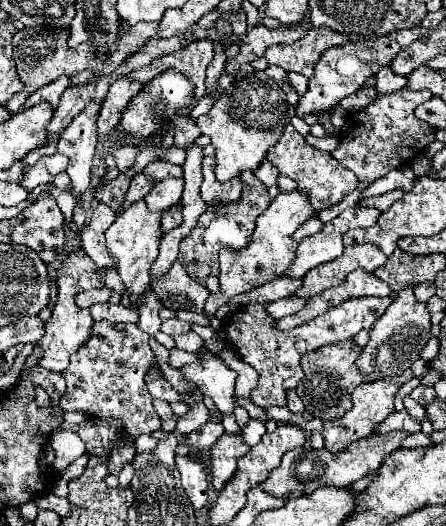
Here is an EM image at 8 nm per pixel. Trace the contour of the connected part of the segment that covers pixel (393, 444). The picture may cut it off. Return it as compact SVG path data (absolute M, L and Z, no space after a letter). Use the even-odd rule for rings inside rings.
M391 431L387 435L369 435L365 439L359 439L355 441L353 445L349 445L347 451L343 453L331 453L327 449L313 449L313 447L301 447L301 449L293 449L289 453L283 455L283 461L277 469L273 469L267 477L267 481L261 481L259 487L265 491L265 493L271 493L273 497L277 499L287 499L289 495L305 495L305 493L311 493L323 485L335 485L335 487L345 487L345 485L351 485L355 481L359 481L361 477L369 475L371 471L379 469L383 459L399 449L401 441L407 437L407 433L401 433L401 431Z

